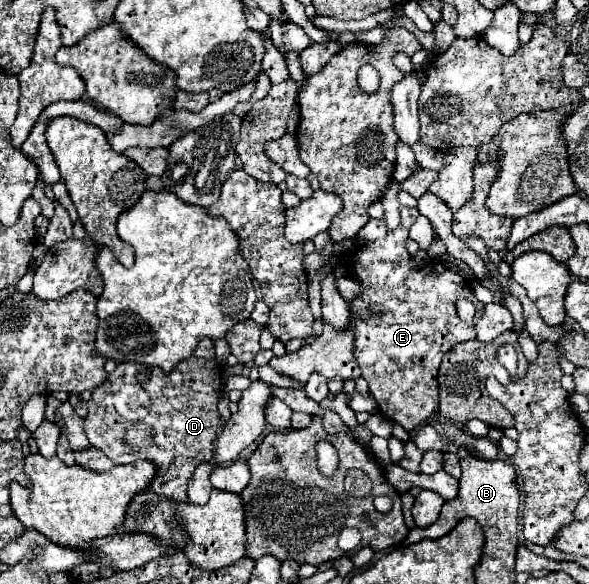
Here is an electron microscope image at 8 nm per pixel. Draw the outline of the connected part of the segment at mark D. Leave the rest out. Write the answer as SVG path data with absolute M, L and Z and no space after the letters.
M210 338L198 342L194 354L190 358L184 358L170 374L164 374L162 370L158 370L156 366L150 366L150 364L118 364L118 368L106 378L106 382L102 386L98 386L94 392L92 392L92 398L88 402L88 416L86 416L86 434L88 434L88 440L94 448L102 450L114 464L134 464L136 460L140 458L146 458L150 462L154 462L158 466L158 478L152 482L150 490L156 492L156 494L162 494L174 502L188 502L188 494L186 494L186 486L188 486L188 480L194 472L194 468L202 462L210 462L212 454L210 454L210 446L212 446L212 440L216 438L216 430L218 430L218 424L220 424L220 414L218 414L218 400L222 396L222 372L220 372L220 366L216 364L216 354L214 354L214 342Z

